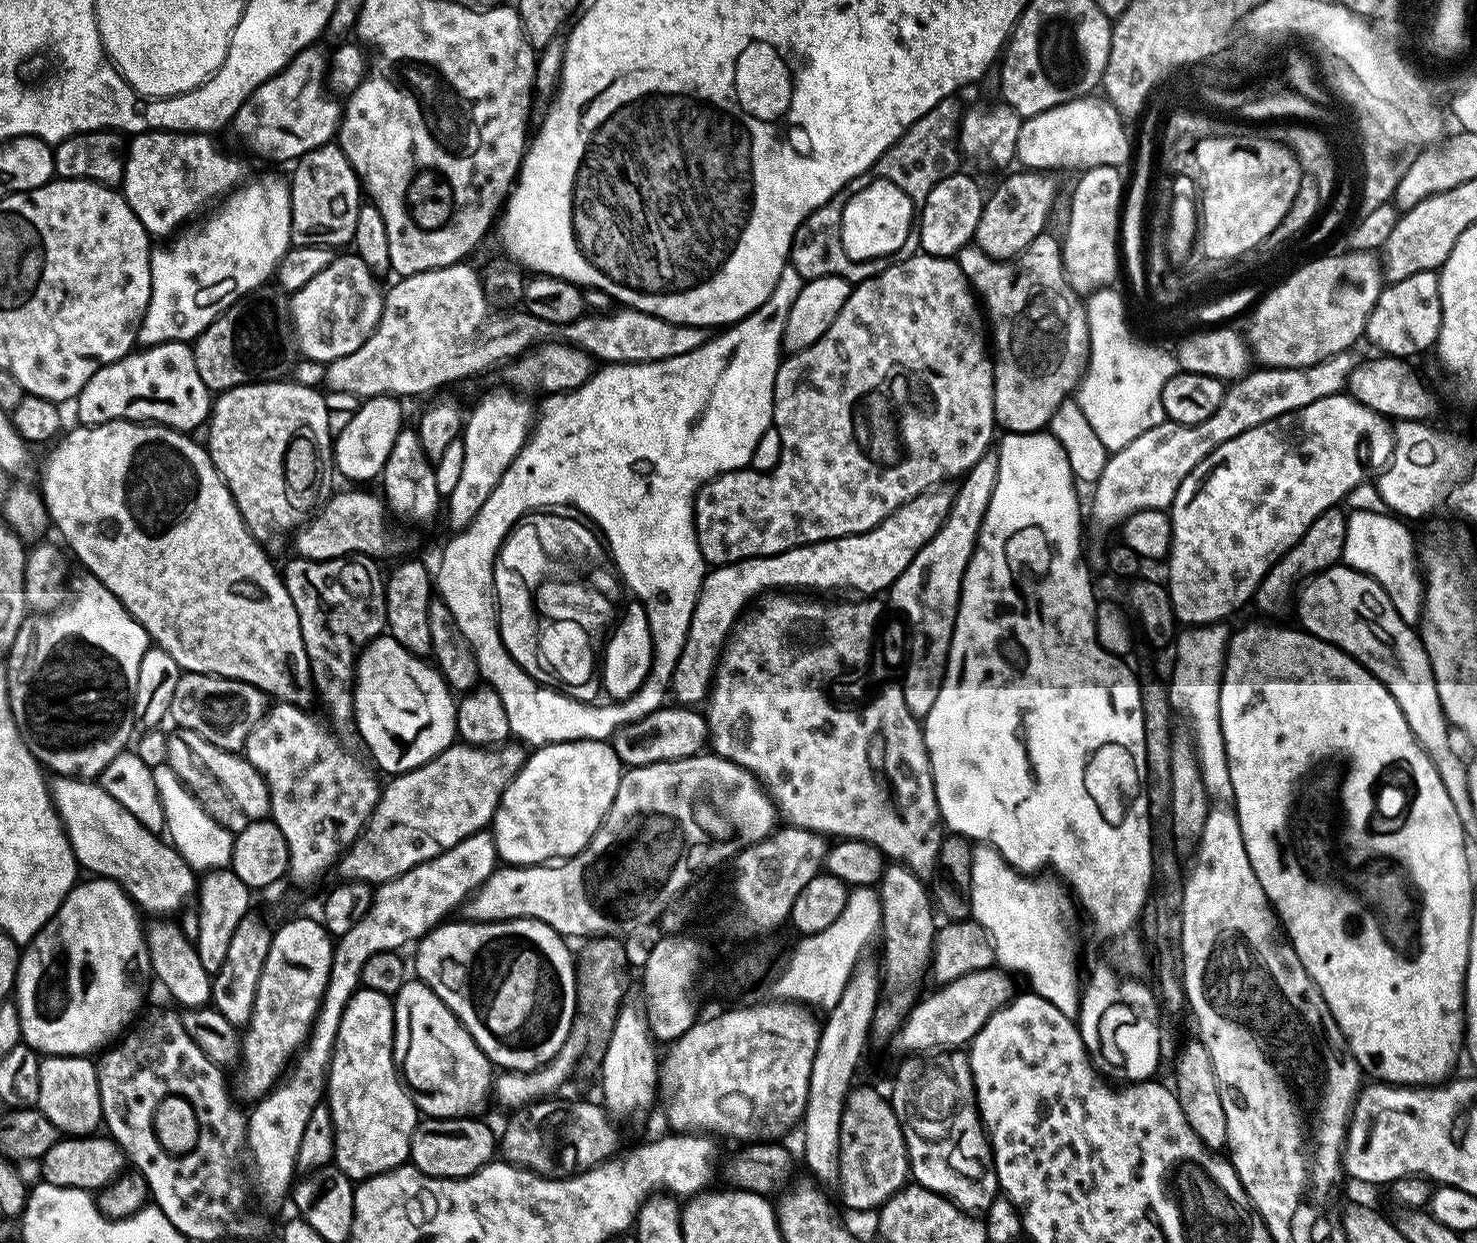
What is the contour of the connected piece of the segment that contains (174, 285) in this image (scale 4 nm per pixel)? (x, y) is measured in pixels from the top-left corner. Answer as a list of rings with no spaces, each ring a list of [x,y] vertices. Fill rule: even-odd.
[[[276,176],[269,180],[250,180],[239,190],[233,191],[201,228],[196,228],[193,232],[185,231],[180,234],[185,236],[177,235],[168,242],[173,244],[168,244],[165,248],[157,247],[153,251],[150,258],[150,302],[140,324],[138,337],[141,345],[175,340],[195,341],[231,304],[237,304],[239,300],[263,289],[275,277],[281,258],[293,247],[290,187]]]

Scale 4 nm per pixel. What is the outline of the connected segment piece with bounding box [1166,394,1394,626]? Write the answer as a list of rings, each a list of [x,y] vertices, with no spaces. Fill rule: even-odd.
[[[1337,394],[1326,398],[1318,398],[1318,402],[1310,402],[1310,406],[1306,406],[1302,410],[1294,410],[1290,414],[1282,414],[1270,422],[1262,422],[1262,426],[1254,426],[1250,430],[1238,434],[1238,438],[1230,438],[1230,442],[1222,442],[1222,446],[1218,446],[1218,450],[1214,450],[1206,458],[1202,458],[1202,462],[1198,462],[1198,466],[1194,466],[1194,470],[1190,470],[1190,474],[1186,474],[1186,478],[1182,478],[1182,486],[1178,486],[1178,494],[1174,494],[1174,502],[1170,509],[1172,544],[1168,547],[1166,557],[1166,565],[1168,564],[1166,587],[1168,589],[1168,601],[1172,604],[1173,617],[1179,623],[1181,620],[1184,626],[1218,624],[1227,621],[1227,616],[1235,608],[1242,607],[1247,600],[1249,603],[1255,597],[1260,583],[1264,581],[1265,574],[1287,554],[1288,549],[1293,548],[1300,541],[1302,534],[1306,534],[1306,530],[1310,530],[1312,523],[1326,510],[1335,508],[1341,502],[1344,502],[1350,490],[1365,483],[1366,476],[1364,476],[1364,464],[1360,461],[1360,447],[1363,446],[1364,439],[1367,436],[1372,436],[1373,462],[1377,466],[1387,464],[1392,459],[1394,443],[1392,424],[1385,417],[1379,416],[1374,410],[1362,406],[1350,394]]]

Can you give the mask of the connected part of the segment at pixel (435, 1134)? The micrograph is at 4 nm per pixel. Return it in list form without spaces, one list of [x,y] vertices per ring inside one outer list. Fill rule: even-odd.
[[[424,1118],[416,1125],[410,1138],[410,1164],[427,1176],[437,1176],[443,1180],[460,1180],[463,1176],[473,1176],[483,1164],[493,1163],[498,1152],[498,1136],[492,1133],[484,1118],[457,1118],[454,1120],[433,1120]]]

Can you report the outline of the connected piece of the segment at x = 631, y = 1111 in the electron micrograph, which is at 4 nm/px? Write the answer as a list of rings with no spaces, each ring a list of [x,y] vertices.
[[[625,1002],[620,1005],[620,1013],[616,1015],[616,1021],[614,1022],[614,1026],[612,1027],[612,1033],[610,1034],[610,1038],[608,1039],[608,1045],[606,1046],[606,1050],[604,1051],[604,1056],[600,1059],[600,1063],[598,1065],[598,1071],[600,1071],[600,1092],[604,1095],[604,1100],[602,1099],[602,1107],[605,1112],[608,1113],[609,1116],[613,1118],[619,1118],[619,1116],[636,1116],[639,1112],[644,1112],[647,1110],[648,1106],[652,1102],[654,1097],[658,1092],[658,1075],[660,1072],[661,1061],[658,1059],[658,1052],[656,1056],[656,1047],[658,1047],[657,1041],[654,1039],[652,1031],[650,1030],[650,1026],[648,1025],[648,1014],[644,1011],[643,1007],[639,1003],[631,1004],[631,1002]]]

